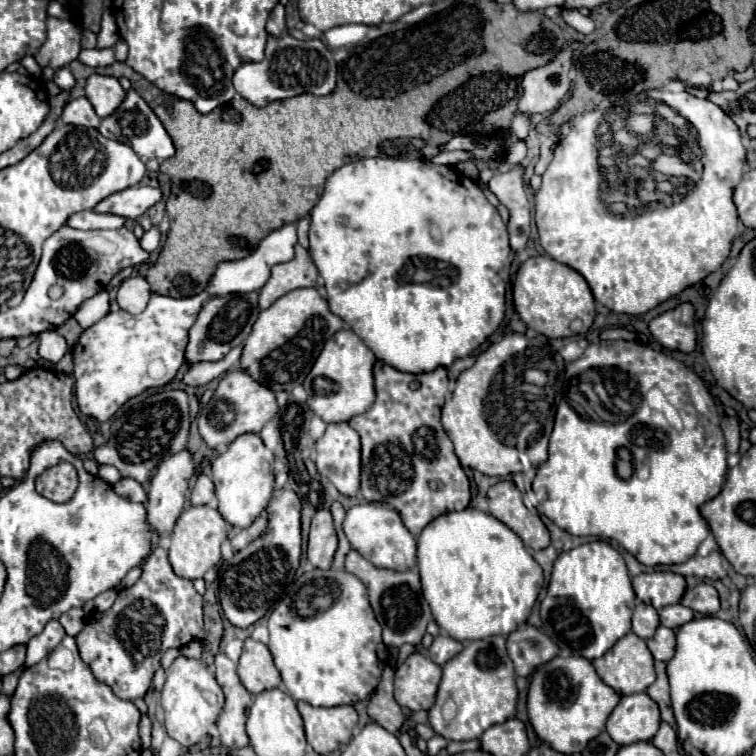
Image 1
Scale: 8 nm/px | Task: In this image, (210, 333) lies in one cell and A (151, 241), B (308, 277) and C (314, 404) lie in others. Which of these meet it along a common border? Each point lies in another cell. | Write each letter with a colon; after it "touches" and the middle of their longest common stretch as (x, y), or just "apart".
A: apart
B: touches (258, 301)
C: apart

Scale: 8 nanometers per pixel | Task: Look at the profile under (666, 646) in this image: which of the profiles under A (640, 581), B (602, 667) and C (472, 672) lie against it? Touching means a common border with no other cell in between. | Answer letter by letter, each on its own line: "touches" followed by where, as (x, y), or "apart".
A: apart
B: touches (649, 651)
C: apart

